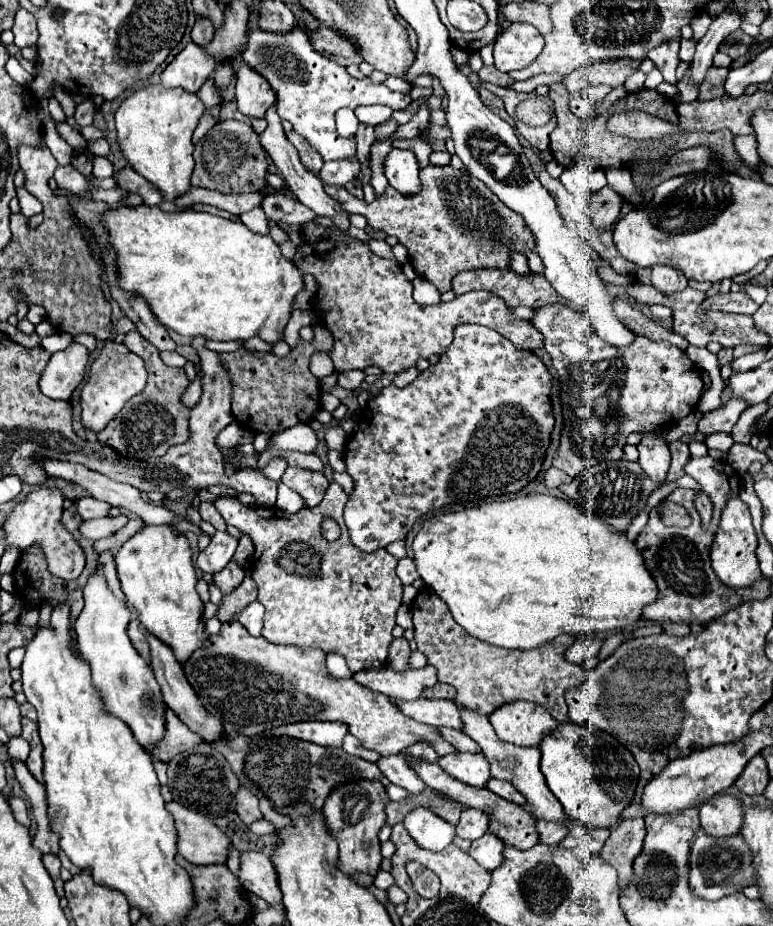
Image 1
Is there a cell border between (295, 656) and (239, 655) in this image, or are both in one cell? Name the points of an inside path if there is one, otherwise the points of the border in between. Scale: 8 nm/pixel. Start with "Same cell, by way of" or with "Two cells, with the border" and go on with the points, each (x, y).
Same cell, by way of (267, 655)

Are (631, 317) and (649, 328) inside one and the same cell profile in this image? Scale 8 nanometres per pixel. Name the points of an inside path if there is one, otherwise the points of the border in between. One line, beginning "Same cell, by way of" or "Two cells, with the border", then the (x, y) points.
Same cell, by way of (641, 320)

